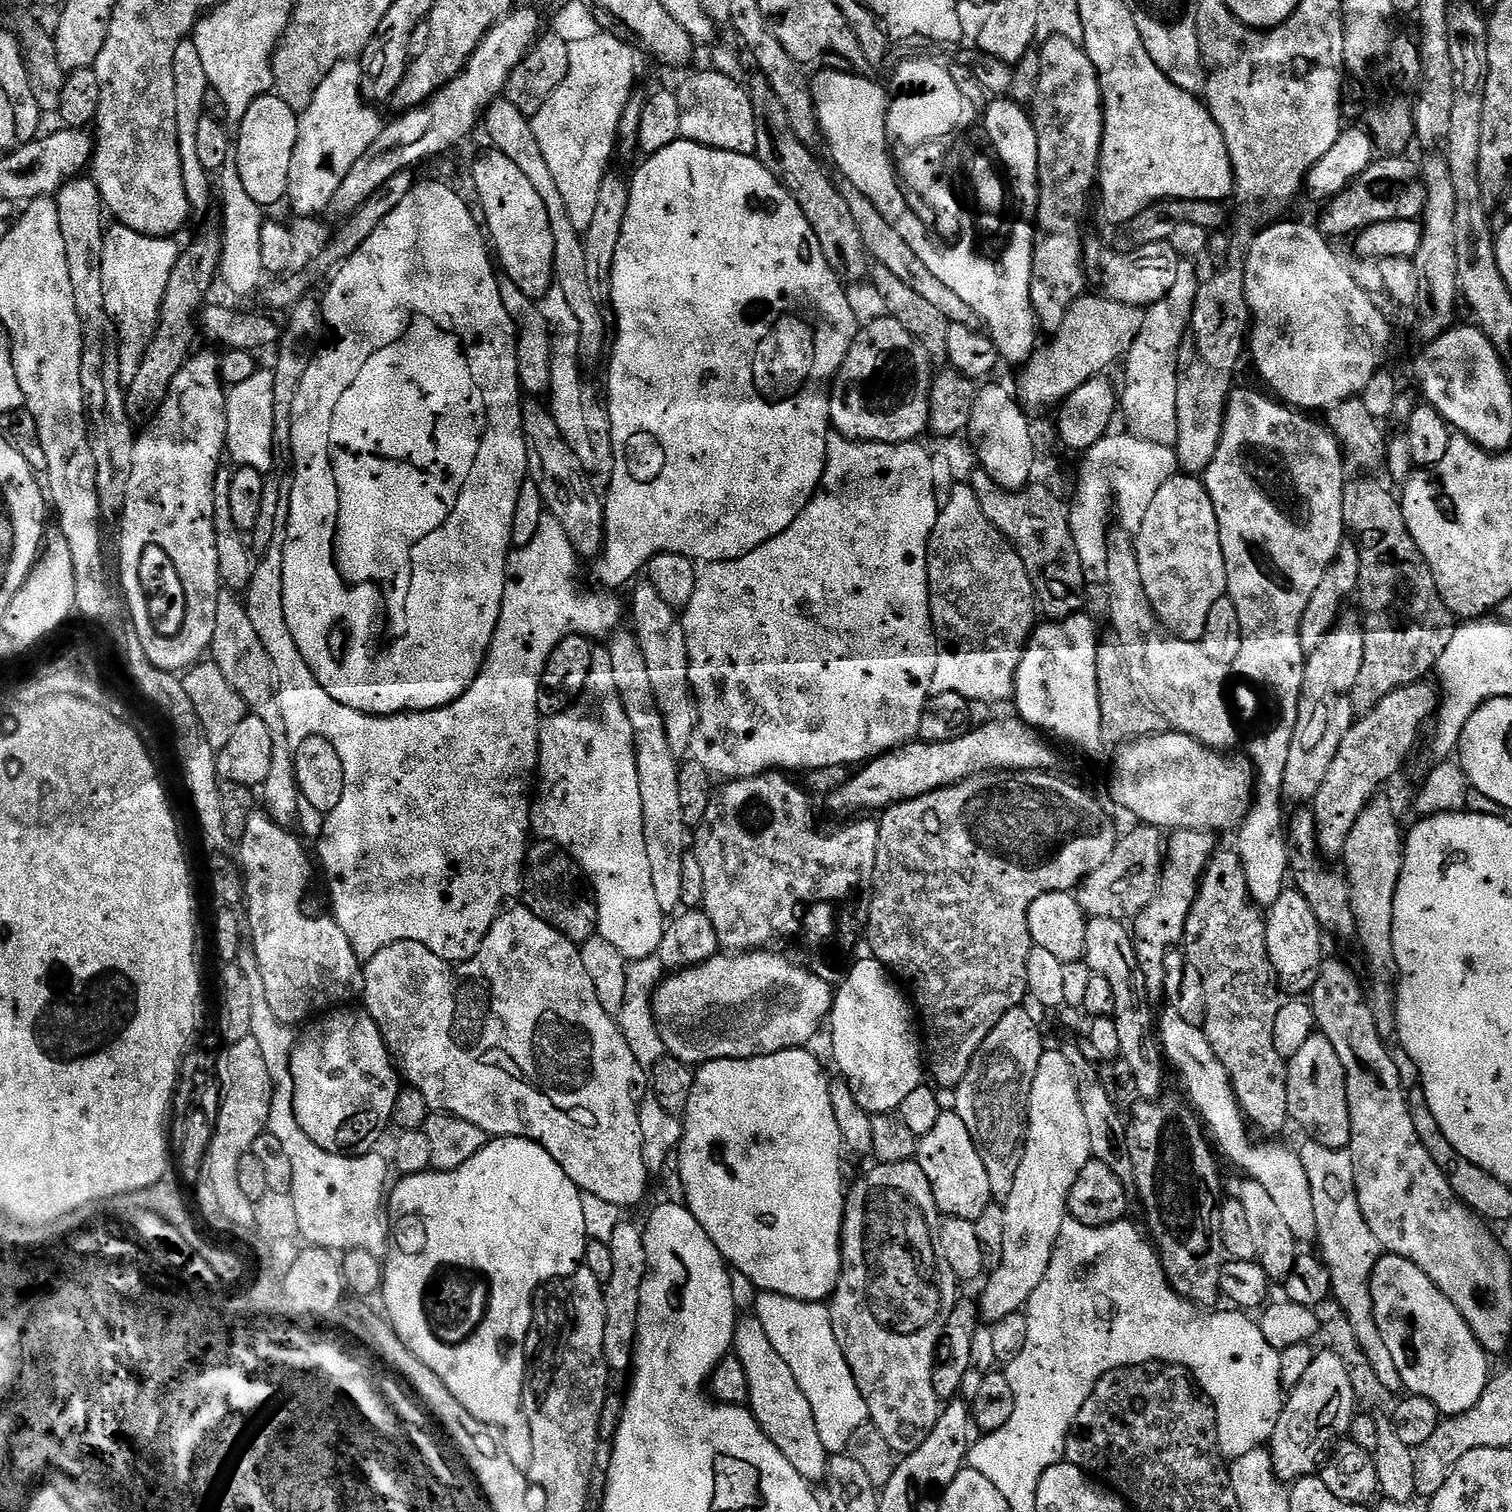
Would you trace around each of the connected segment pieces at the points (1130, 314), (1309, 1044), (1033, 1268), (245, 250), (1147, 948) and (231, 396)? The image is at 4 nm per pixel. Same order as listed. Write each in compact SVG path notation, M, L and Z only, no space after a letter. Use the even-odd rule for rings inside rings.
M1107 295L1080 296L1070 306L1070 310L1058 331L1051 333L1048 345L1037 347L1028 363L1019 369L1014 395L1025 409L1052 408L1063 404L1064 399L1078 386L1090 382L1101 374L1107 373L1112 363L1123 361L1134 338L1142 330L1144 308L1123 304L1108 299Z
M1314 1034L1306 1038L1288 1065L1288 1115L1300 1123L1307 1139L1327 1148L1347 1149L1350 1134L1350 1110L1346 1102L1346 1074L1330 1038Z
M1045 1051L1038 1070L1034 1074L1032 1089L1028 1095L1028 1134L1024 1142L1024 1153L1018 1170L1014 1174L1014 1190L1010 1190L1008 1199L1003 1201L1006 1218L1006 1235L1002 1238L1002 1262L991 1269L988 1285L984 1293L978 1296L978 1312L985 1321L995 1322L1010 1314L1021 1311L1027 1305L1030 1294L1038 1290L1038 1282L1046 1275L1046 1266L1050 1266L1052 1251L1062 1222L1068 1216L1068 1191L1078 1182L1082 1166L1092 1159L1090 1133L1086 1131L1086 1114L1082 1114L1082 1102L1078 1102L1078 1090L1070 1066L1063 1051Z
M232 166L218 176L218 194L222 196L222 227L220 271L221 281L236 296L252 293L265 277L262 266L261 226L264 221L263 207L254 202L242 183L241 175Z
M1176 830L1167 837L1164 869L1160 871L1160 885L1150 898L1150 906L1137 914L1131 921L1132 945L1138 958L1140 975L1144 977L1144 991L1149 997L1164 995L1166 970L1164 959L1179 945L1184 938L1186 918L1194 906L1194 898L1200 889L1200 880L1204 876L1206 866L1210 862L1212 853L1217 851L1217 837L1211 832L1198 830ZM1172 836L1172 837L1171 837Z
M257 369L245 382L233 385L226 394L227 398L227 442L225 451L235 461L237 467L256 469L269 473L274 462L276 447L274 432L274 378L271 369Z

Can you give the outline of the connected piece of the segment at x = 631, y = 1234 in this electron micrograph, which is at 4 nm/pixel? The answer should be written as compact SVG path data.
M622 1222L618 1230L614 1230L614 1238L610 1238L608 1245L610 1254L614 1258L614 1271L610 1273L610 1282L602 1285L606 1310L604 1357L613 1373L624 1371L627 1373L634 1364L638 1314L640 1313L640 1287L648 1273L646 1246L641 1225Z

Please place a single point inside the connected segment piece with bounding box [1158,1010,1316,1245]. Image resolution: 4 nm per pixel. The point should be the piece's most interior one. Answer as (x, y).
(1210, 1094)

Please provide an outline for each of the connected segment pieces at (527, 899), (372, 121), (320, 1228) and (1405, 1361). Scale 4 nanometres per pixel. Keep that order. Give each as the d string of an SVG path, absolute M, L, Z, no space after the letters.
M549 840L533 843L524 858L522 904L577 946L597 935L596 919L602 916L602 912L596 906L595 887L580 869L579 862Z
M359 59L343 60L322 78L322 86L314 90L314 102L299 113L298 142L294 158L290 158L290 182L287 203L292 203L296 216L319 217L328 212L330 198L342 186L342 178L350 174L350 166L370 150L378 138L382 119L360 90L362 70Z
M259 986L252 989L252 1001L254 1002L254 1018L250 1021L252 1027L252 1037L254 1042L258 1042L258 1046L262 1050L262 1054L266 1061L266 1066L272 1075L272 1105L270 1106L270 1118L268 1119L267 1131L274 1134L274 1138L278 1138L278 1142L282 1142L282 1146L286 1149L286 1155L290 1158L290 1166L294 1166L294 1178L292 1179L292 1190L290 1193L290 1203L294 1208L294 1213L298 1216L298 1226L300 1227L300 1236L306 1240L313 1248L331 1249L336 1254L345 1254L354 1250L366 1250L376 1257L383 1257L388 1250L389 1230L386 1223L386 1185L388 1180L388 1168L390 1172L390 1164L387 1159L384 1160L379 1156L379 1151L373 1150L367 1152L364 1156L339 1156L338 1154L330 1154L326 1150L322 1150L322 1146L318 1146L307 1134L302 1130L302 1126L298 1126L298 1118L294 1114L294 1078L292 1077L292 1049L294 1047L293 1029L287 1024L278 1022L278 1018L274 1018L274 1010L270 1010L270 1002L266 1002L266 990Z
M1391 1254L1381 1255L1374 1266L1370 1298L1374 1302L1372 1317L1378 1322L1378 1334L1382 1334L1382 1342L1386 1342L1394 1357L1405 1389L1411 1395L1434 1402L1445 1417L1470 1410L1488 1385L1490 1356L1470 1330L1466 1318L1458 1314L1458 1306L1414 1262Z

